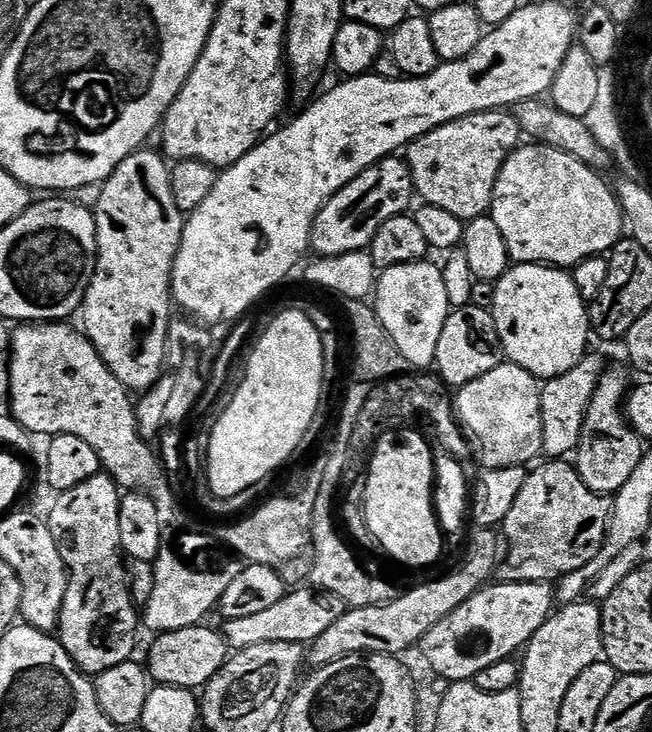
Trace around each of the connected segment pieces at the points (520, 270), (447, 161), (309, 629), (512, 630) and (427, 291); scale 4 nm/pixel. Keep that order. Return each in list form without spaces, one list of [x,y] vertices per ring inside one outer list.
[[[513,263],[501,280],[495,281],[494,302],[491,309],[494,326],[498,326],[498,338],[502,338],[504,355],[522,370],[526,370],[537,380],[553,380],[566,370],[574,370],[578,362],[589,351],[590,308],[578,294],[571,275],[563,268],[553,268],[546,264]]]
[[[511,111],[476,112],[418,137],[408,145],[406,159],[419,199],[467,222],[489,215],[498,174],[509,154],[521,144],[520,123]]]
[[[300,586],[289,591],[282,598],[282,602],[254,614],[251,618],[234,618],[224,620],[222,635],[228,642],[229,649],[239,650],[250,646],[262,646],[262,642],[294,642],[305,646],[311,645],[313,640],[318,639],[346,610],[346,605],[338,594],[313,590],[308,586]]]
[[[497,582],[485,585],[456,611],[452,611],[442,622],[432,627],[418,645],[425,662],[431,670],[446,682],[473,681],[486,668],[507,661],[516,650],[521,651],[534,633],[548,620],[556,602],[553,587],[549,583],[507,583]]]
[[[417,262],[390,266],[379,273],[374,289],[374,307],[386,334],[394,338],[394,346],[402,350],[402,358],[413,369],[431,369],[436,362],[438,338],[442,335],[442,326],[450,305],[446,298],[446,285],[442,283],[441,265]]]

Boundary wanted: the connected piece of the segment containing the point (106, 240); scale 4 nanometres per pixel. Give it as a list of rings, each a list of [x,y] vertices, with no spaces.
[[[141,150],[133,152],[132,155],[124,159],[114,170],[114,174],[102,185],[101,197],[94,207],[94,215],[96,218],[96,229],[98,230],[98,254],[96,255],[96,269],[94,270],[94,278],[90,282],[90,290],[86,290],[86,298],[82,305],[82,317],[84,316],[84,324],[82,323],[82,331],[88,337],[90,343],[98,350],[98,354],[102,358],[102,362],[114,374],[114,378],[118,378],[118,382],[122,382],[128,387],[129,393],[143,394],[148,389],[153,388],[160,377],[166,372],[166,342],[169,329],[169,321],[174,315],[174,301],[172,298],[172,271],[174,270],[174,262],[176,255],[180,249],[182,242],[182,234],[184,233],[185,213],[178,210],[178,202],[174,198],[174,190],[172,189],[172,168],[169,161],[165,159],[159,151],[148,152],[149,150]]]

